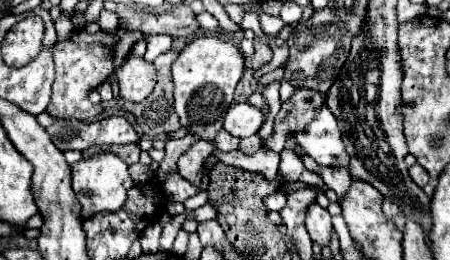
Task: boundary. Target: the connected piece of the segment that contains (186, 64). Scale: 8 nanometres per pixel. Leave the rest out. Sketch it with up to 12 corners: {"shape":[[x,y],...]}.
{"shape":[[199,36],[173,62],[175,112],[213,140],[243,76],[243,54]]}

